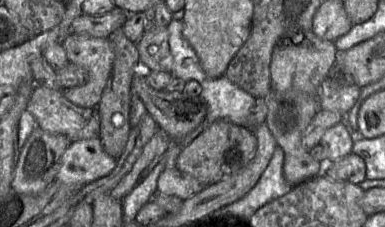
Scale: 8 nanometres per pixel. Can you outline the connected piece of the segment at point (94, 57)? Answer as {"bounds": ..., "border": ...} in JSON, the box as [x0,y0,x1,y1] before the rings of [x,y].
{"bounds":[62,33,114,109],"border":[[[70,33],[63,46],[69,62],[84,68],[88,75],[87,81],[82,85],[62,90],[65,98],[75,105],[97,109],[114,63],[109,38]]]}

